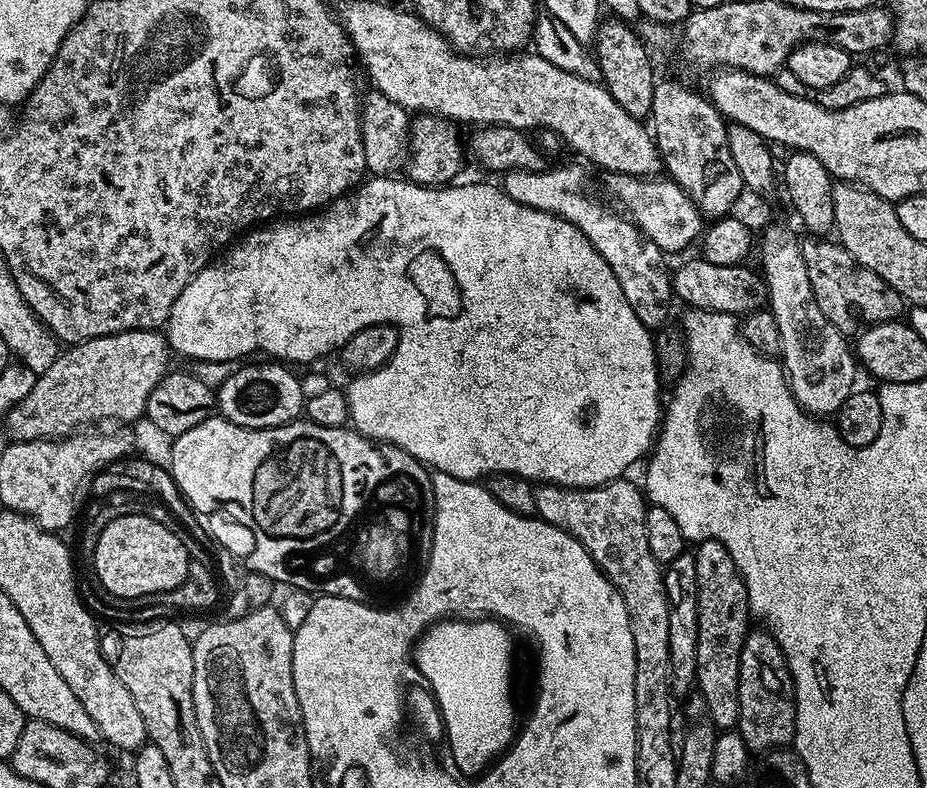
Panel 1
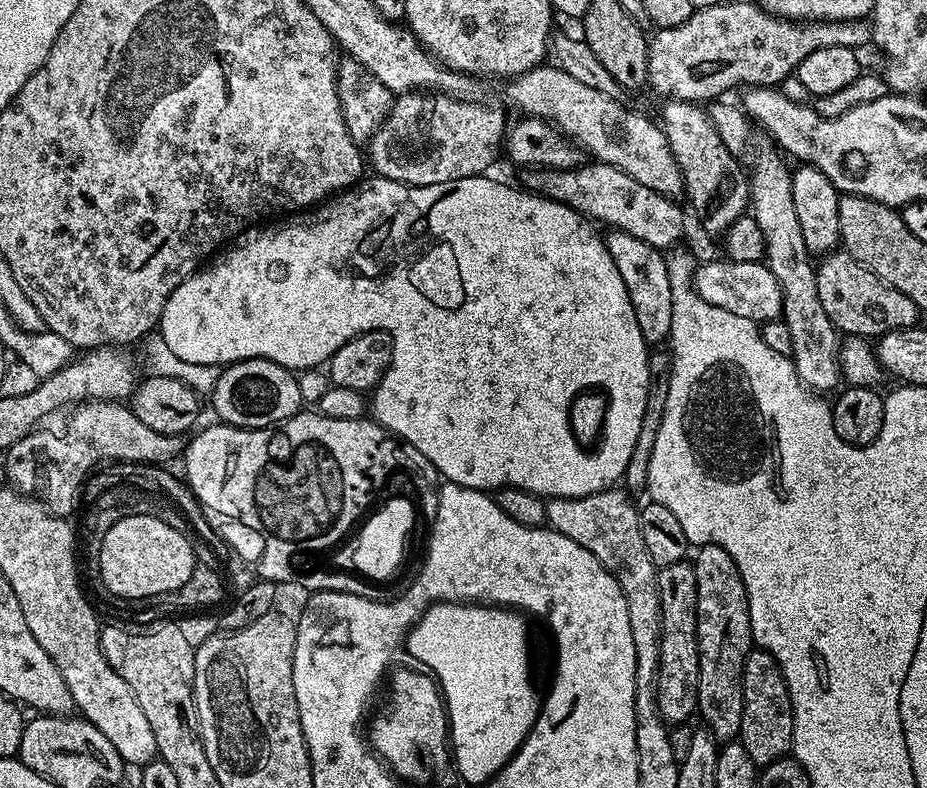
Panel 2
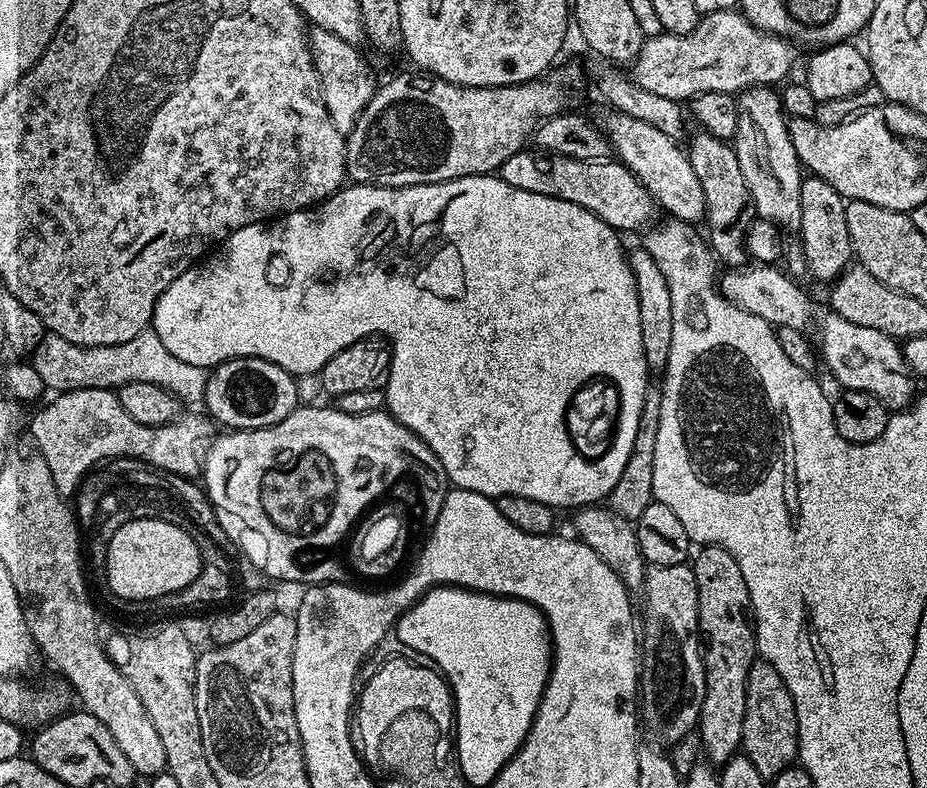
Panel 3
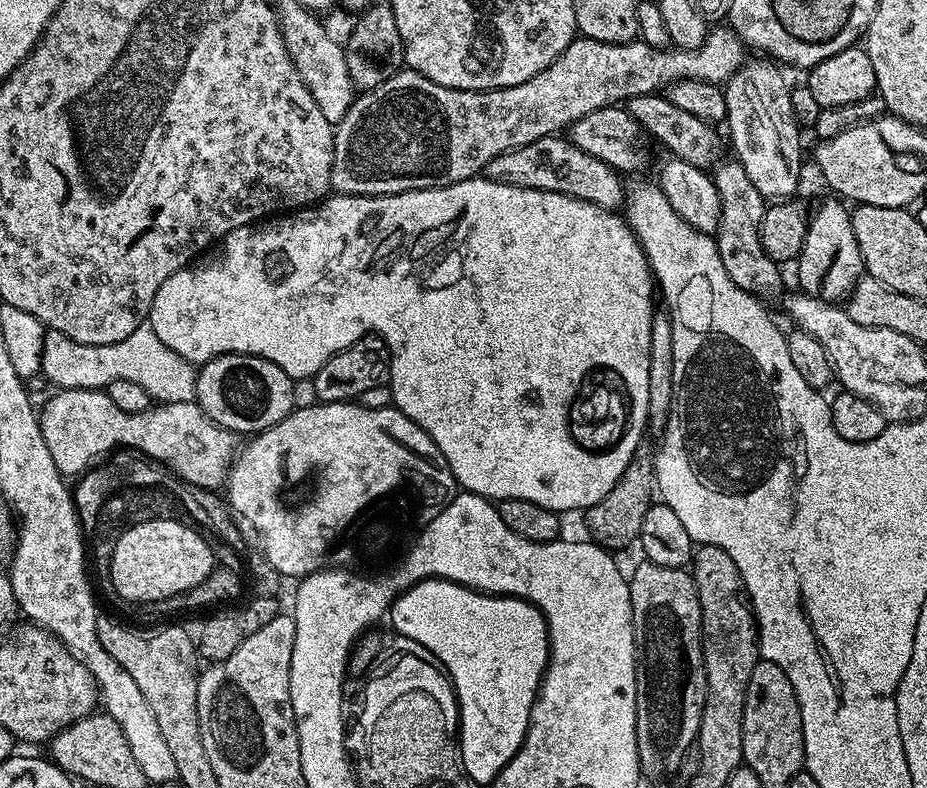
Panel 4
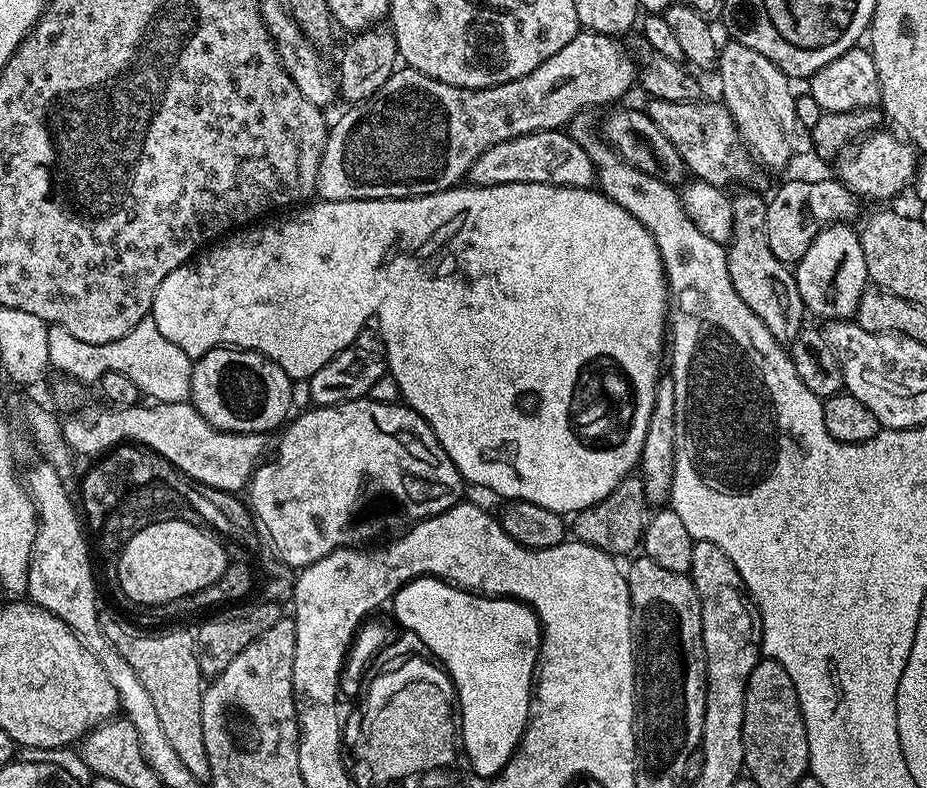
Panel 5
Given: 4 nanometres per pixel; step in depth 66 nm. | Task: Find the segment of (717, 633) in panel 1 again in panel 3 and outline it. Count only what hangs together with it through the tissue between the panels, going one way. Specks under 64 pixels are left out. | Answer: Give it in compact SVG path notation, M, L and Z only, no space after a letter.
M709 544L695 553L691 566L698 590L700 639L703 641L706 674L706 694L700 707L698 735L707 763L722 766L742 748L740 739L746 718L746 686L750 666L758 658L754 624L748 613L752 603L742 578L742 569L738 562L734 562L734 554L722 550L717 544Z

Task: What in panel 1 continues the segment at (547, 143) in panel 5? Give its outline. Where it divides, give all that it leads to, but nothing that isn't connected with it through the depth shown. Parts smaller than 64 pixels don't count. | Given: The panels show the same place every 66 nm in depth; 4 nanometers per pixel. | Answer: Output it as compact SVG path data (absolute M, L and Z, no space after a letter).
M605 173L604 184L614 196L614 201L636 224L645 236L651 238L656 246L667 255L686 249L704 230L704 217L696 203L689 198L684 188L678 186L669 177L651 178Z

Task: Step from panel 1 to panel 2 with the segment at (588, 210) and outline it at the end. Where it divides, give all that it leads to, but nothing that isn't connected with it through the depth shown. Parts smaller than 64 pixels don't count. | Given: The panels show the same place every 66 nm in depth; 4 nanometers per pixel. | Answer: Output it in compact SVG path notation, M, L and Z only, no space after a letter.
M619 230L609 231L606 243L610 258L614 258L614 266L618 266L618 274L622 274L622 282L626 282L626 294L630 294L630 306L634 306L634 318L638 318L638 330L642 330L642 338L650 346L663 345L660 343L663 340L665 343L671 337L674 314L665 253L632 233Z

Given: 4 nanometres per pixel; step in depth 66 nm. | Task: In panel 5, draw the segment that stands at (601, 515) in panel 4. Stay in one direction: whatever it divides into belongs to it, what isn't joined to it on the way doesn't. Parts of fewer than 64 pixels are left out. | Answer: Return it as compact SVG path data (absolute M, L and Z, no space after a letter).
M629 474L609 496L602 498L594 506L583 508L571 517L571 535L581 544L590 548L597 548L601 554L614 558L632 551L635 553L643 539L646 523L644 503L646 503L646 497L643 480L640 479L639 475Z

